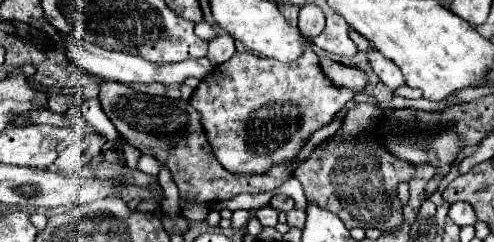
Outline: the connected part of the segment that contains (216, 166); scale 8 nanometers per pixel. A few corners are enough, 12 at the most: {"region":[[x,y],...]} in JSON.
{"region":[[100,82],[104,114],[166,162],[184,202],[268,192],[290,164],[240,176],[216,160],[186,100]]}

